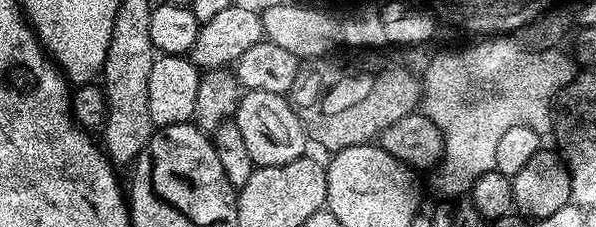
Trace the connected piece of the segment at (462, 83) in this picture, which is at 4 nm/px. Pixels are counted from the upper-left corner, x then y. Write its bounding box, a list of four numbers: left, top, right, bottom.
[421,35,577,199]

